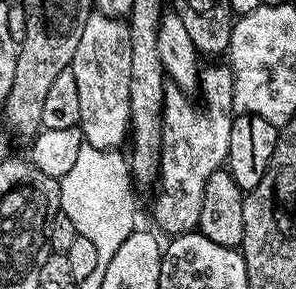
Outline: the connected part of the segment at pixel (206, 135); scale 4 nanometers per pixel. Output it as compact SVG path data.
M221 63L200 68L199 92L205 98L202 111L177 86L169 85L165 89L165 104L161 110L161 165L153 219L169 237L192 232L197 227L205 183L226 166L229 157L235 114L233 68Z

